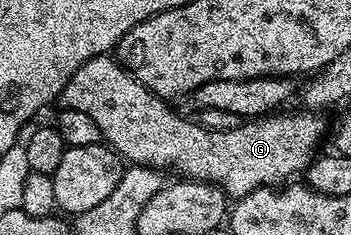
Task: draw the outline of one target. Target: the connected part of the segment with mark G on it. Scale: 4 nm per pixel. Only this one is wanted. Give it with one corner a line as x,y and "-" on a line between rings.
110,54
98,55
85,61
85,65
81,65
81,69
77,69
73,77
69,77
61,96
61,103
63,107
78,109
80,113
89,113
89,118
97,124
102,142
128,164
136,167
153,167
163,173
176,171
179,174
176,176
184,180
211,183
215,187
220,187
235,201
262,187
282,184
298,176
295,175
298,171
299,174
306,172
312,159
316,158
320,150
319,142
327,131
324,116
306,109
298,109
299,111
293,112
292,115
272,113
254,121
244,122
237,129
210,131
194,118
180,115
168,100
145,89
145,85
134,79
121,66
118,58

